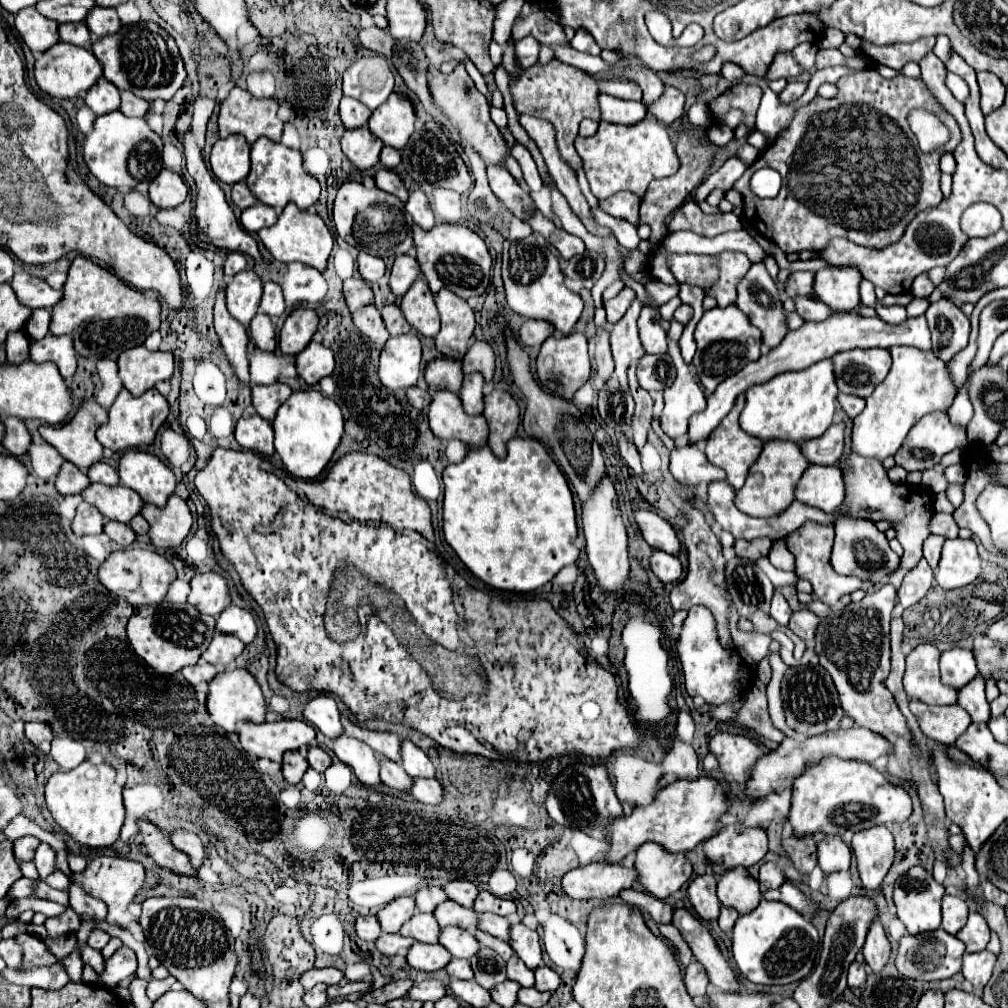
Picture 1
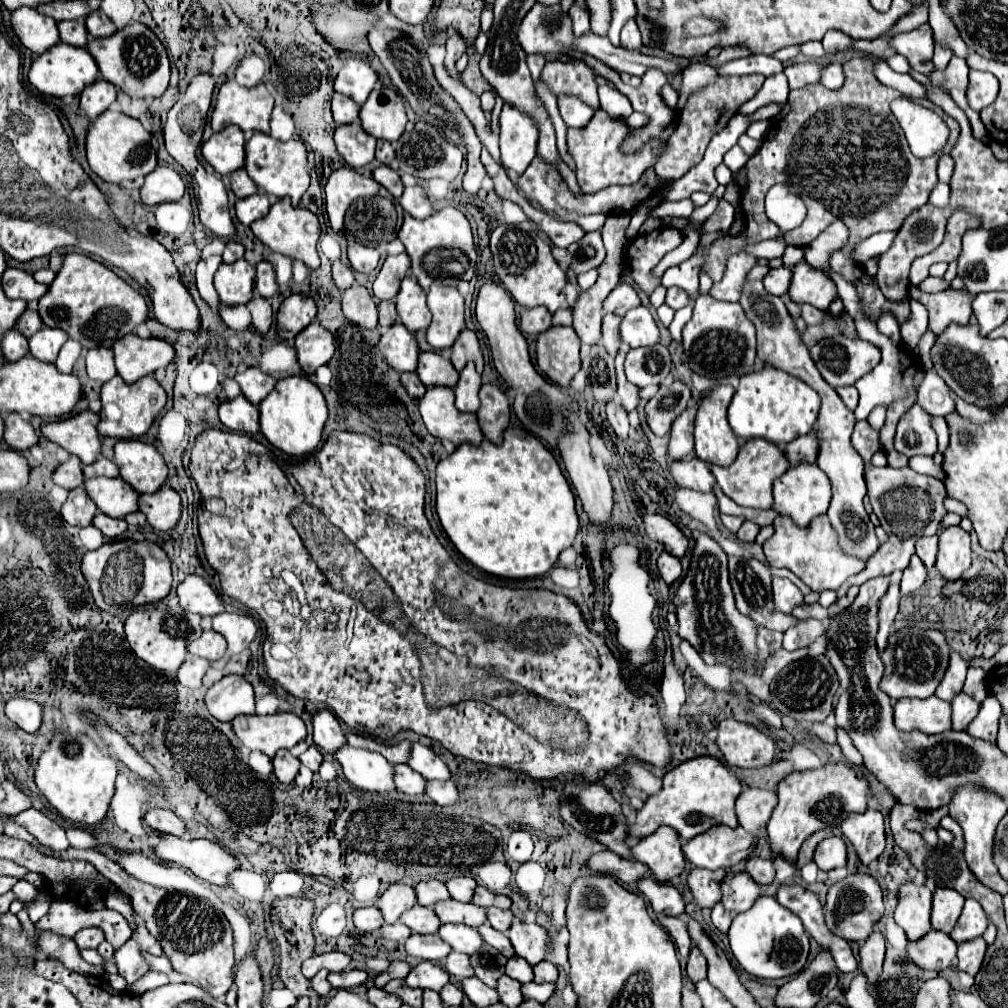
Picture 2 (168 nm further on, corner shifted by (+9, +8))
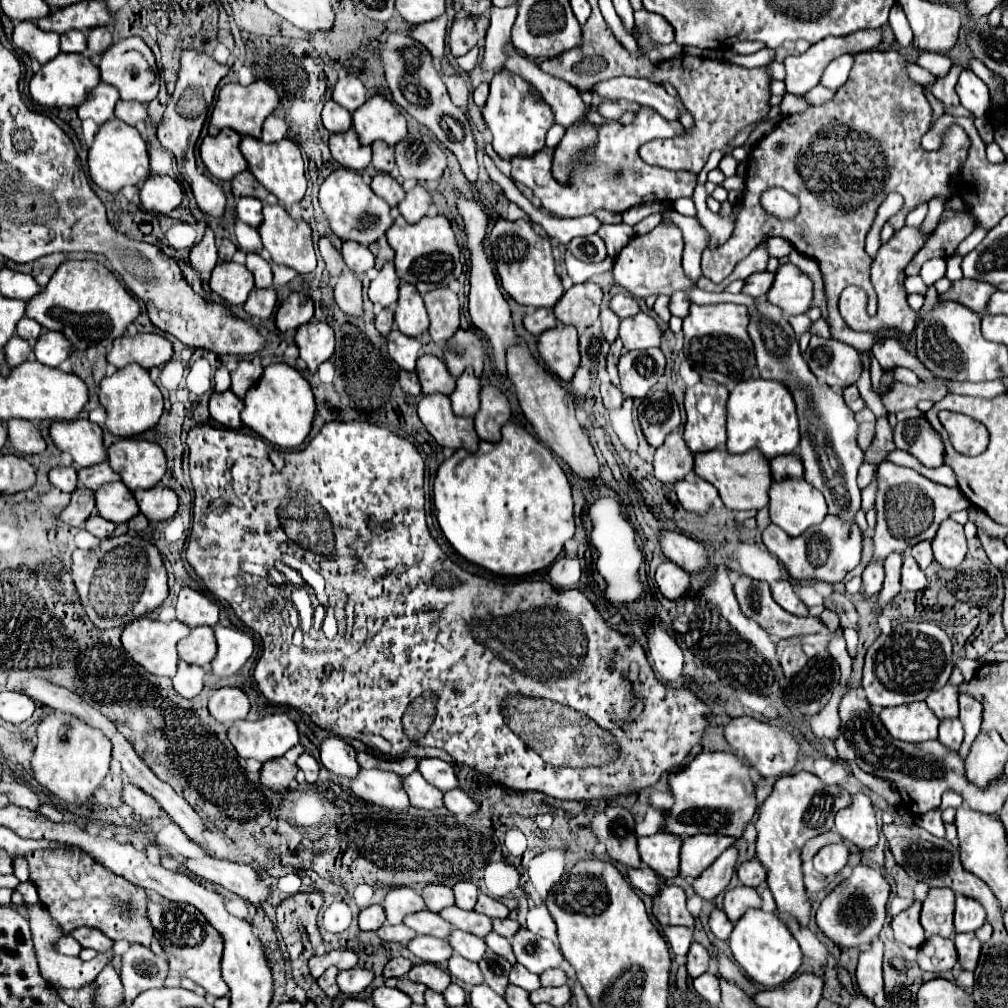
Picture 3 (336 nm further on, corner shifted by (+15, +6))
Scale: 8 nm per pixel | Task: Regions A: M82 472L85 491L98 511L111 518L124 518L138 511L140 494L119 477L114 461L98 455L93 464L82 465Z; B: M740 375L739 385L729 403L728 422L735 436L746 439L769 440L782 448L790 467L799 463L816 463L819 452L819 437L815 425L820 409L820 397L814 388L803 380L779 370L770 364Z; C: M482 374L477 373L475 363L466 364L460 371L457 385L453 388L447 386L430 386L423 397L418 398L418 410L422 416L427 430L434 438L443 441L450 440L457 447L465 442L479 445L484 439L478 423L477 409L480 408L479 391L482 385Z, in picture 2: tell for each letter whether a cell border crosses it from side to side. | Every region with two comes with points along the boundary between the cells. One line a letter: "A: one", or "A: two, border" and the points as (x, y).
A: two, border (118, 477), (94, 476), (85, 480)
B: two, border (814, 428), (792, 439), (783, 449)
C: two, border (453, 388), (454, 404), (461, 411), (476, 413)

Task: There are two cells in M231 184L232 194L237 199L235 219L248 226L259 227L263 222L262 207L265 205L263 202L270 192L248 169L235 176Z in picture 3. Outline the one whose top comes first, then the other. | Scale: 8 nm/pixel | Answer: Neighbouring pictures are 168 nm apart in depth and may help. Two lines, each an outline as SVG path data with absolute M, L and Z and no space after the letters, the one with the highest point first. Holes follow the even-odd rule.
M248 169L238 176L235 176L231 181L232 184L232 194L235 198L240 197L253 197L264 202L269 196L266 186L260 184L257 177L253 176L253 173Z
M240 197L236 200L235 219L248 226L259 227L263 222L262 200L253 197Z

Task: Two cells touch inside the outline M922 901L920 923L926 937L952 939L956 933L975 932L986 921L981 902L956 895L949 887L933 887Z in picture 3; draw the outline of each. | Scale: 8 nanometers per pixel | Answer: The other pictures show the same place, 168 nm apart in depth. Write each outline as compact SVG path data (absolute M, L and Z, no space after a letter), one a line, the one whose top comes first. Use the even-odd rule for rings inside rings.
M933 887L922 901L920 923L926 937L942 936L952 939L956 894L949 887Z
M963 895L955 897L954 929L956 933L975 932L986 921L981 902Z

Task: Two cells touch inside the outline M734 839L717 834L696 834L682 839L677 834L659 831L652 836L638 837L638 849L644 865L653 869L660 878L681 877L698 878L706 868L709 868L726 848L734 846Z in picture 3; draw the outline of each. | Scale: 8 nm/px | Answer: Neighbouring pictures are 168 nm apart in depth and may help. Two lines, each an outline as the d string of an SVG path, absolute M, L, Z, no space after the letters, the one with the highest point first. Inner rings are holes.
M659 831L652 836L638 837L641 860L660 878L675 878L680 875L682 842L681 836L664 831Z
M696 834L684 838L680 848L680 876L698 878L726 848L734 846L734 839L717 834Z

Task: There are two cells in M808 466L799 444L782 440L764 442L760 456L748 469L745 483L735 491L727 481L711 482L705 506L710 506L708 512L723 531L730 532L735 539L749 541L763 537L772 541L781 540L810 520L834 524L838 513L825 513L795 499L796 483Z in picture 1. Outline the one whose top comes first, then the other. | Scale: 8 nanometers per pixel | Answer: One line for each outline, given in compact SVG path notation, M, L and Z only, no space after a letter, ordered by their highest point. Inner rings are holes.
M790 441L764 442L760 456L748 469L745 483L735 491L735 505L744 514L753 517L778 516L795 500L795 486L809 462L799 444Z
M716 481L711 482L708 488L708 501L706 507L708 512L713 515L715 521L718 523L719 527L723 531L730 532L735 539L744 539L744 540L754 540L756 538L770 538L772 541L778 541L782 538L785 538L788 534L796 531L797 528L800 528L802 524L807 523L807 521L813 520L816 523L828 524L835 523L835 517L838 513L825 513L822 510L817 510L813 506L807 506L802 504L802 502L795 499L792 501L792 504L784 510L778 516L772 517L753 517L740 512L735 505L735 488L727 481Z

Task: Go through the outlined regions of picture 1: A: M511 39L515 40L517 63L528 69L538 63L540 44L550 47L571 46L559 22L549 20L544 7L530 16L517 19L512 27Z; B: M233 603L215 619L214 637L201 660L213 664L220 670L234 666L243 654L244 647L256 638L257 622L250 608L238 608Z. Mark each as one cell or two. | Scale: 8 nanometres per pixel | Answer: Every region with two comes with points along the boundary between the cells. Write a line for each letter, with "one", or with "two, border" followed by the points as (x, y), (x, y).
A: two, border (515, 41), (525, 35), (532, 35), (540, 43)
B: two, border (215, 631), (231, 633), (244, 645)

